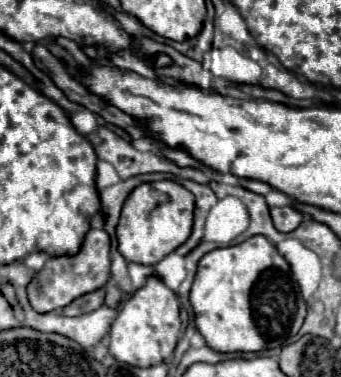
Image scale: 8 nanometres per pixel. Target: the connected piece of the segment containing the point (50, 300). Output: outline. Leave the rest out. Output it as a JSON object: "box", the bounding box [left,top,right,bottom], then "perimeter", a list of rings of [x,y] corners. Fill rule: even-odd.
{"box":[27,228,111,312],"perimeter":[[[91,228],[83,240],[83,246],[77,256],[61,256],[61,258],[49,258],[41,272],[35,274],[31,284],[27,286],[29,302],[37,312],[51,312],[57,308],[63,308],[71,304],[75,298],[89,294],[93,290],[99,290],[107,284],[111,278],[109,274],[109,248],[111,240],[109,234],[103,228]]]}

